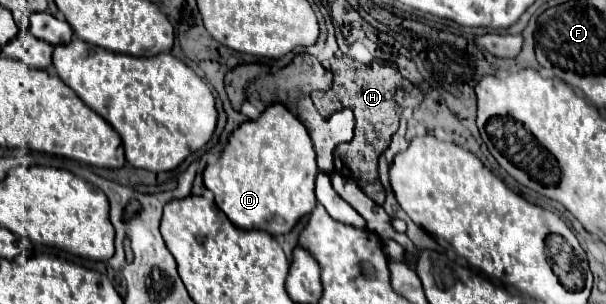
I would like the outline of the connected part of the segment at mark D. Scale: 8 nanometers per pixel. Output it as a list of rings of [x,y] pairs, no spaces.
[[[273,103],[257,119],[241,123],[229,135],[229,141],[217,163],[209,165],[203,171],[203,183],[209,191],[213,191],[217,207],[231,219],[231,223],[235,223],[235,227],[281,235],[289,233],[297,225],[297,221],[315,207],[317,199],[313,187],[317,173],[319,169],[315,165],[315,151],[307,129],[299,119],[295,119],[295,115],[291,115],[291,111],[287,111],[287,107]]]

